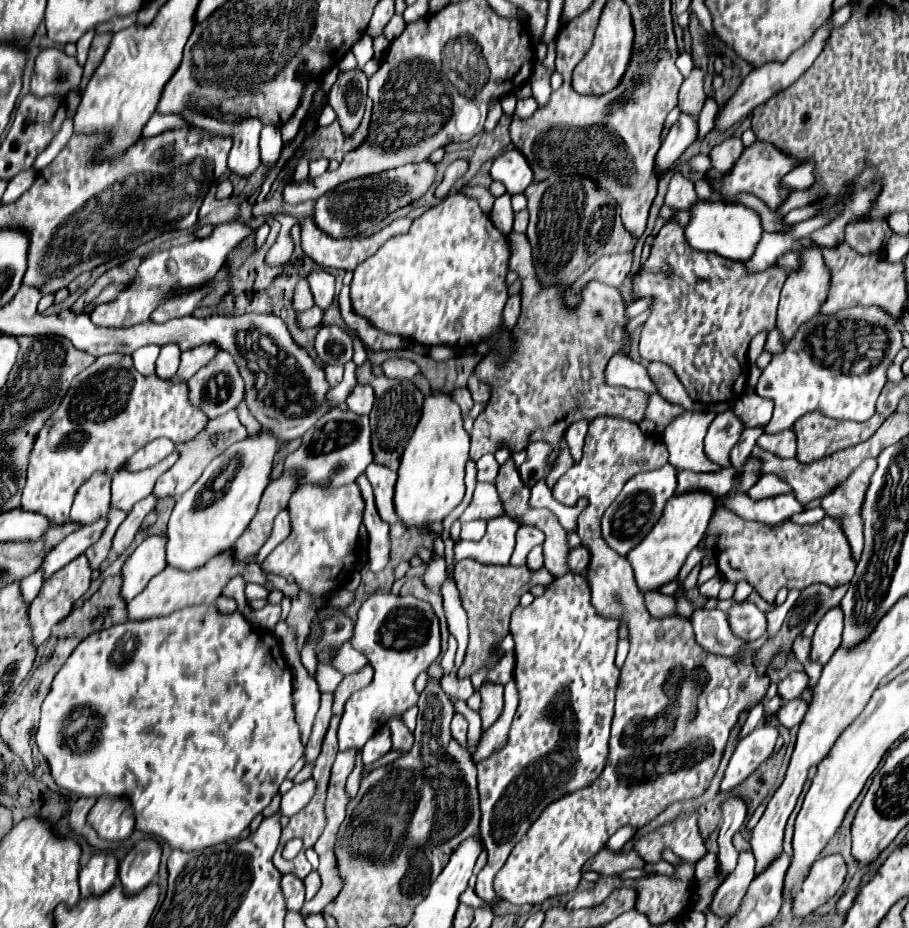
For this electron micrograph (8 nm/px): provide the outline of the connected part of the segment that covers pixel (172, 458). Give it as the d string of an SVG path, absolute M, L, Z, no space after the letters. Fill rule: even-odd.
M172 453L164 461L160 461L156 467L140 471L140 473L130 473L126 469L116 471L112 479L112 505L110 507L130 513L134 503L148 497L154 491L156 479L162 473L166 473L176 461L178 461L178 453Z

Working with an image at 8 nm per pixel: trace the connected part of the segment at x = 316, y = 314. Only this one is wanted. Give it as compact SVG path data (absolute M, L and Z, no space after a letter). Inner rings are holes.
M312 307L312 309L296 315L298 327L302 327L302 329L310 329L310 327L320 325L320 319L322 319L322 309L320 307Z

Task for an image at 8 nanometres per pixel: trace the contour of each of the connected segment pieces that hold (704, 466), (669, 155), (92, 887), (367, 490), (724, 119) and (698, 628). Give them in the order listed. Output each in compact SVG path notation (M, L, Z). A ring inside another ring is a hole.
M684 411L672 419L660 433L662 443L668 447L670 465L698 473L714 473L722 469L704 453L704 437L714 417L716 415L710 411Z
M682 113L678 123L674 123L666 135L666 139L660 145L660 151L656 153L654 161L654 175L660 179L664 173L668 173L674 165L674 161L680 159L680 155L698 139L698 123L694 117Z
M94 853L80 869L80 897L98 897L108 891L118 877L118 859L112 853Z
M362 475L356 483L360 485L364 501L366 501L364 525L368 531L368 563L370 563L370 571L378 573L388 565L388 559L390 559L390 537L388 537L390 525L386 521L382 521L376 511L372 487L370 487L366 475Z
M828 17L828 19L814 31L812 39L810 39L808 43L804 43L804 47L800 47L800 51L794 51L794 55L788 57L788 61L784 61L784 63L768 63L768 65L758 67L756 71L752 71L752 73L742 81L742 85L738 87L738 91L734 93L734 97L724 105L722 113L720 113L718 119L716 119L716 127L722 129L722 131L728 129L728 127L732 127L732 125L738 123L742 117L746 117L748 113L752 113L754 107L758 107L758 105L762 105L764 101L768 101L774 93L780 93L780 91L784 91L786 87L790 87L790 85L814 63L814 59L822 53L826 41L828 41L828 37L830 37L830 31L832 31L832 23L830 23L830 17Z
M696 609L690 617L696 633L696 641L702 645L704 651L722 655L734 661L744 661L750 665L756 665L756 651L752 651L748 657L744 657L744 649L748 647L748 641L734 635L728 627L726 615L718 609Z

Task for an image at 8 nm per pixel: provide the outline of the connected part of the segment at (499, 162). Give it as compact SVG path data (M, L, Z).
M510 149L502 153L492 165L492 179L500 181L506 187L506 193L524 193L524 189L534 181L532 169L520 151Z

